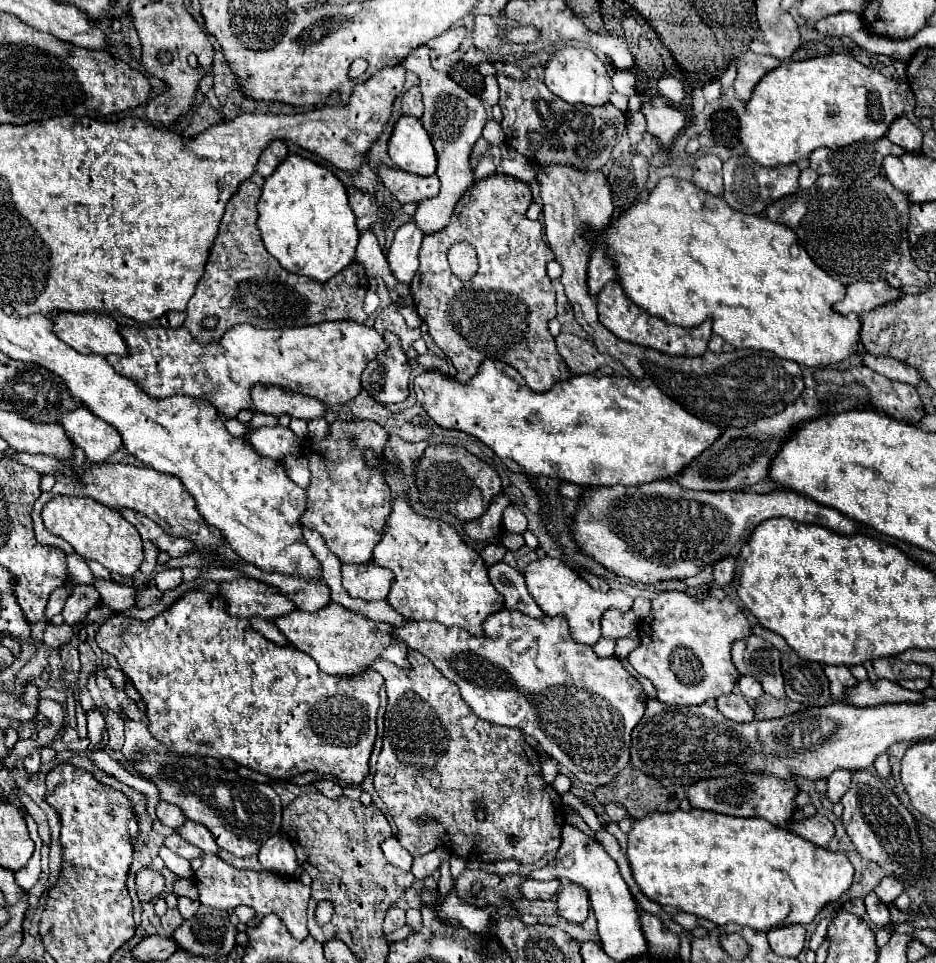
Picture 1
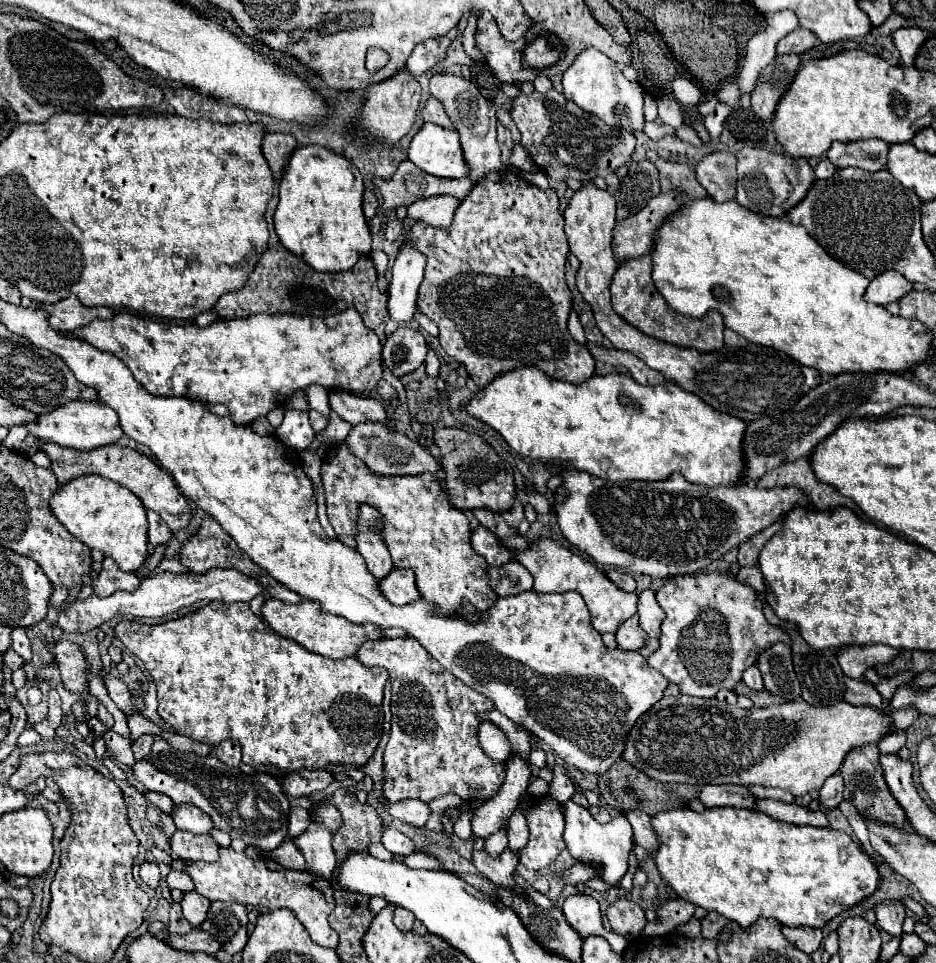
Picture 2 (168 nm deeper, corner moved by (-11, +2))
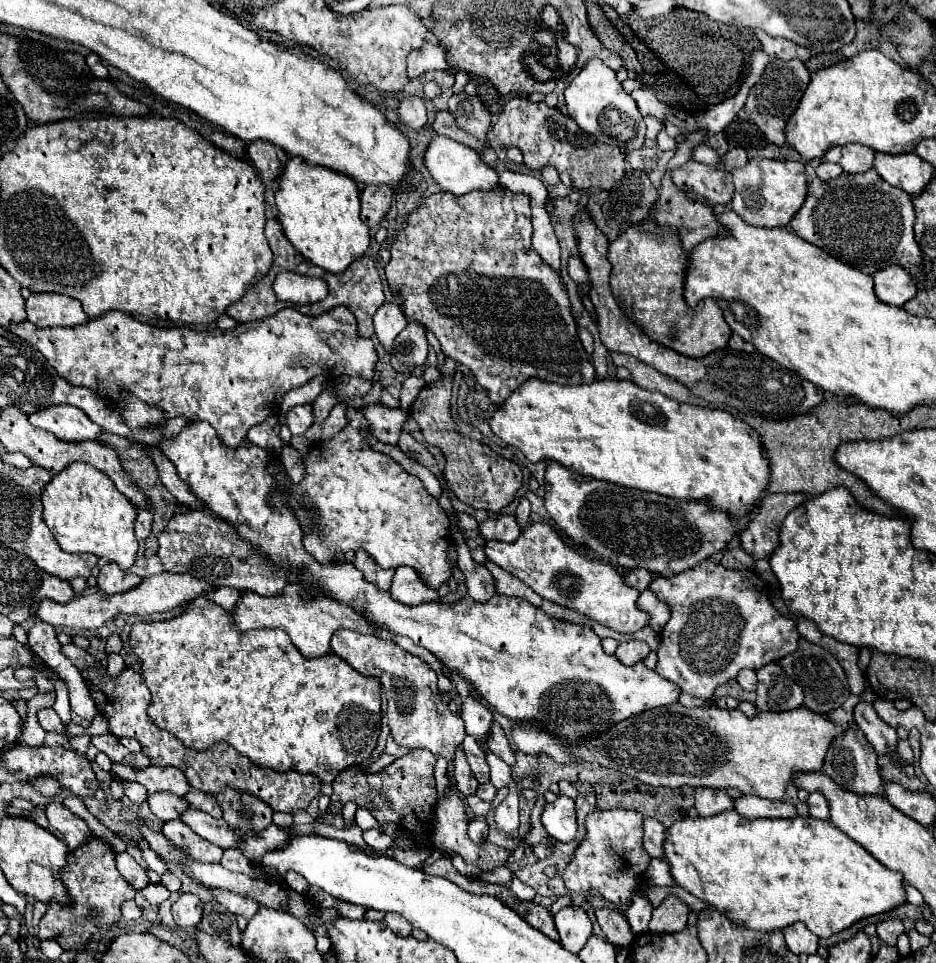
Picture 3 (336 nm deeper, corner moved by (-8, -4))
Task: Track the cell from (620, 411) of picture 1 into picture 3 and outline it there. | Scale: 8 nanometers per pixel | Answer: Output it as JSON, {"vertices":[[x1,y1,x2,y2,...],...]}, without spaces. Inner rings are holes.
{"vertices":[[539,378,525,380,513,394,509,394,509,398,501,406,497,406,497,410,489,418,489,426,495,432,495,436,499,436,505,444,515,446,531,462,553,460,553,462,559,462,561,466,565,466,565,468,569,468,581,476,591,476,597,480,607,480,607,482,619,484,619,486,637,488,637,490,645,490,645,492,657,492,657,494,671,496,671,498,681,498,681,500,685,500,685,498,693,498,693,500,709,498,713,502,713,506,719,506,721,510,725,510,733,516,735,514,737,516,749,514,749,510,755,508,759,494,767,488,767,482,769,482,769,462,763,458,761,440,759,440,757,432,751,426,747,426,743,420,733,418,725,410,711,410,711,408,693,406,693,404,679,404,677,400,665,398,661,392,649,392,649,390,639,388,631,380,595,380,593,384,583,384,583,386,551,384,551,382,541,382]]}

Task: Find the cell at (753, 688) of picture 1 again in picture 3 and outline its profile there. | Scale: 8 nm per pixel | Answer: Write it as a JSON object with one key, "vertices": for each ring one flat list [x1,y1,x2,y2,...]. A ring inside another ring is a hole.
{"vertices":[[741,670,741,672,739,672,739,676,737,676,737,682,741,684,741,688,743,688,743,690,753,692,753,690,755,690,755,686,757,686,757,676,755,676,755,672,753,672,753,670]]}

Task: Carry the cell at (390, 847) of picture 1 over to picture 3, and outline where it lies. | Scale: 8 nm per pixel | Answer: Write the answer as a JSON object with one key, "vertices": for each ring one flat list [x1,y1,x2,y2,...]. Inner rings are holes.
{"vertices":[[377,828,365,830,365,832,363,832,363,840,365,840,373,850,377,850,377,852,385,852,385,850,389,850,389,848,393,846,393,842,395,842,391,836,383,834,383,832,377,830]]}

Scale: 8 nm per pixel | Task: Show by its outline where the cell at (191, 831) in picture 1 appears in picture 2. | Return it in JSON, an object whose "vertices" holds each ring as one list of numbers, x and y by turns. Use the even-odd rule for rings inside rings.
{"vertices":[[190,802,176,804,176,808,172,810,172,820,176,828,196,832,196,834,210,834,212,828,212,820,208,820,208,816,204,816,204,812,200,812,200,808,196,808]]}

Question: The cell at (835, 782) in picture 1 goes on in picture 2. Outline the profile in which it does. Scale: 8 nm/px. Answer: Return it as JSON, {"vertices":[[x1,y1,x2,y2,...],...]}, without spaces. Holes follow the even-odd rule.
{"vertices":[[832,774,824,782,824,786,820,788,820,802,822,802,822,806,826,806,830,810,832,808,838,808,838,804,844,800,842,792,844,792,844,782,840,780,838,774]]}

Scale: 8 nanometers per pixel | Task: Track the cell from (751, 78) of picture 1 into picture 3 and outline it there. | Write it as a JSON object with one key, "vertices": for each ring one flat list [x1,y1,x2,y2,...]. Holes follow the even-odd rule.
{"vertices":[[771,60,761,80,751,88,745,110,769,142,777,146,785,144,785,122,791,116,791,112,797,108,797,102,803,96,807,84,809,84,809,72,801,60]]}

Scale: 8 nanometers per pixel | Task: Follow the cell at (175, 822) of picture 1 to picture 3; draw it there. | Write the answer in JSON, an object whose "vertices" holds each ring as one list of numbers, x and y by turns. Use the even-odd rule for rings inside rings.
{"vertices":[[123,782,123,788,125,788,125,796,135,804,143,804,147,794,149,794,145,790,145,786,139,786,137,782]]}

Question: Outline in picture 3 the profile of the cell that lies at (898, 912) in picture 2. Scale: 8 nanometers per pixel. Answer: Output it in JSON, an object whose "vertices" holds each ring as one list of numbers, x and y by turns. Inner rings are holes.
{"vertices":[[891,918,891,920,879,922,879,924,877,924,877,934,879,934,879,938,881,938,885,944,893,946,893,944,897,942,899,934,903,934,903,922,901,922,899,918]]}

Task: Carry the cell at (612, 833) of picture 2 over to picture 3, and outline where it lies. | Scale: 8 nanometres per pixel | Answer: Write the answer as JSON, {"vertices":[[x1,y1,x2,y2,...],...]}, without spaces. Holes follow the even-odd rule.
{"vertices":[[567,796,553,798,541,818,545,830,559,842,571,842,577,834,577,812,575,802]]}

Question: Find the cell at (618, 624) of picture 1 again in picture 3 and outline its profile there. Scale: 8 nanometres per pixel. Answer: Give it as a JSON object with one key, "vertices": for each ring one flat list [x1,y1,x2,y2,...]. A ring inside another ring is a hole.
{"vertices":[[627,640,627,642,621,642,615,656,625,664,625,666,633,666,637,662,641,662,647,654,649,654,649,646,641,640]]}

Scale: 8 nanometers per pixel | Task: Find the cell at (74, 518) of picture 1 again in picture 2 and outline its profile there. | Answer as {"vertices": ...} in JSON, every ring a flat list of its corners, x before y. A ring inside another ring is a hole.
{"vertices":[[86,474,62,484,50,498,50,510,76,540,114,558,124,572,138,570,148,556,148,522,144,504,128,488,108,478]]}

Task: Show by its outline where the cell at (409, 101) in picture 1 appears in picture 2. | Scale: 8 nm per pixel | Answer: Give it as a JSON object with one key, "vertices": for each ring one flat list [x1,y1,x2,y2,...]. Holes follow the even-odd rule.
{"vertices":[[432,96,428,98,426,106,422,108,422,118,424,118,424,122,432,122,432,124,438,124,438,126,442,126,442,128,454,130,454,124,452,124,450,118,446,116,442,102,436,100,436,98,432,98]]}

